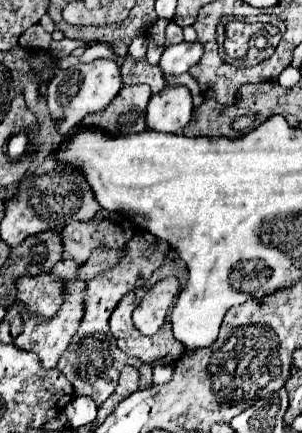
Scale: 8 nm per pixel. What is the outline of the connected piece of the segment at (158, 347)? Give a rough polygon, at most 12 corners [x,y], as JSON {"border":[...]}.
{"border":[[145,289],[119,301],[109,319],[119,349],[145,363],[171,365],[185,348],[169,316],[155,335],[139,333],[131,313]]}

